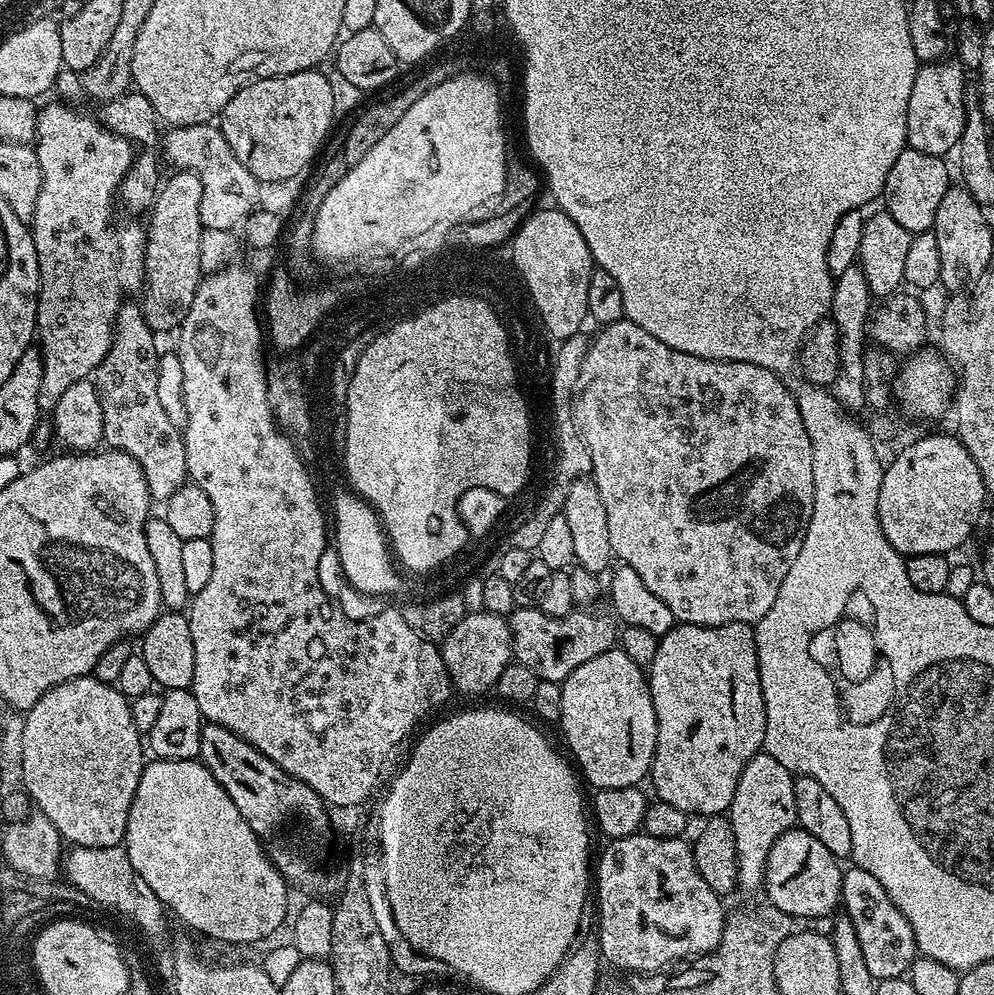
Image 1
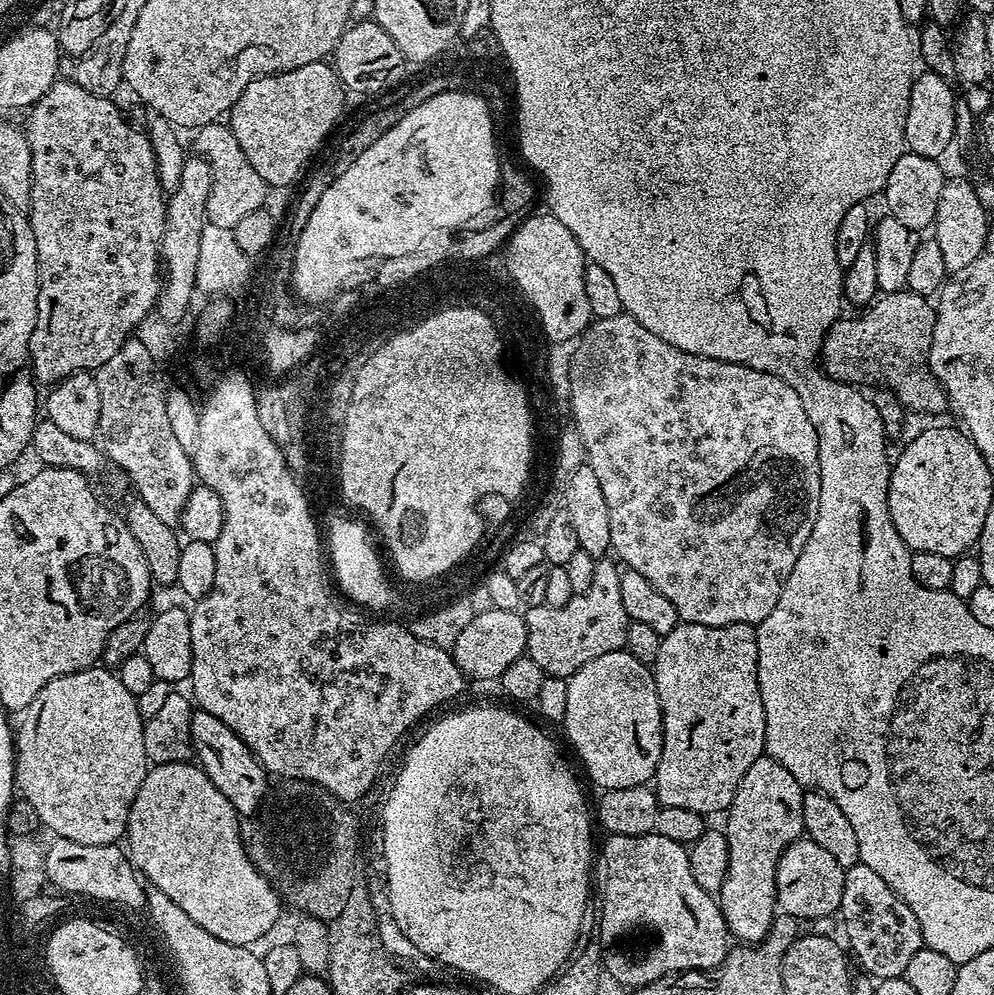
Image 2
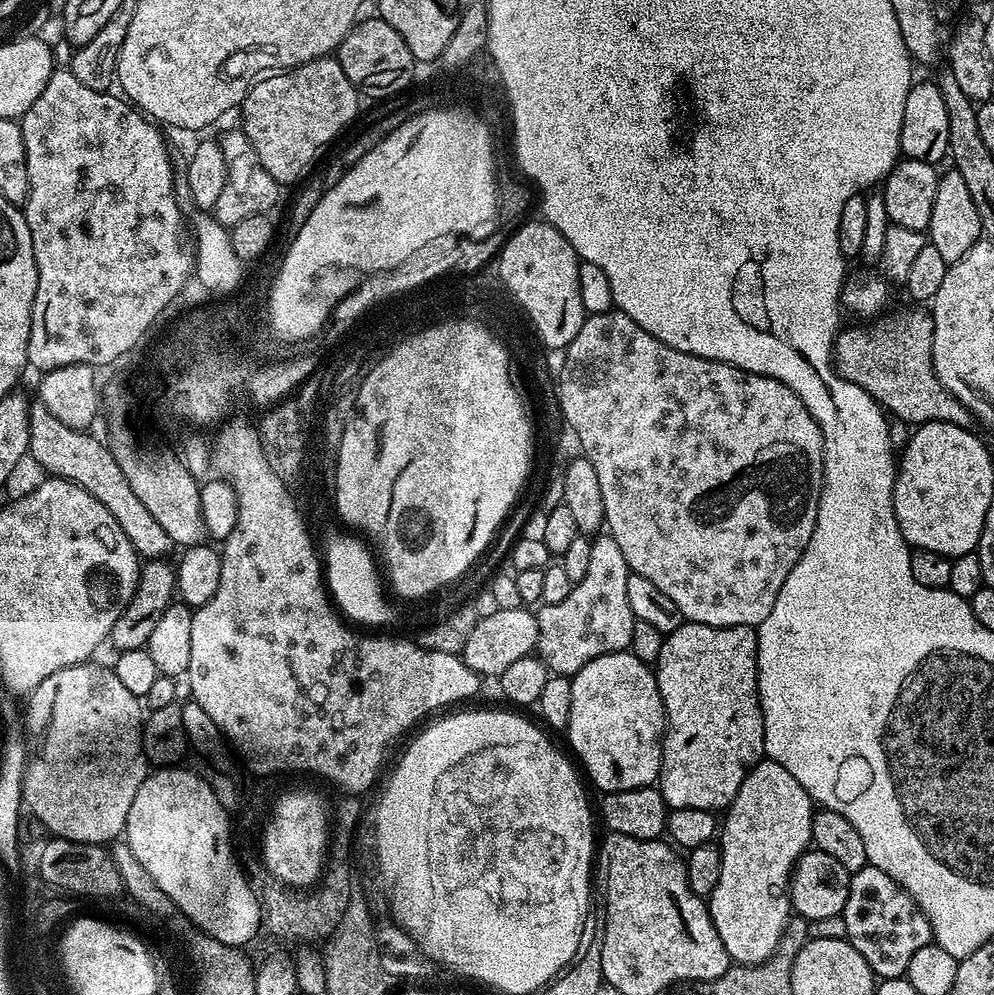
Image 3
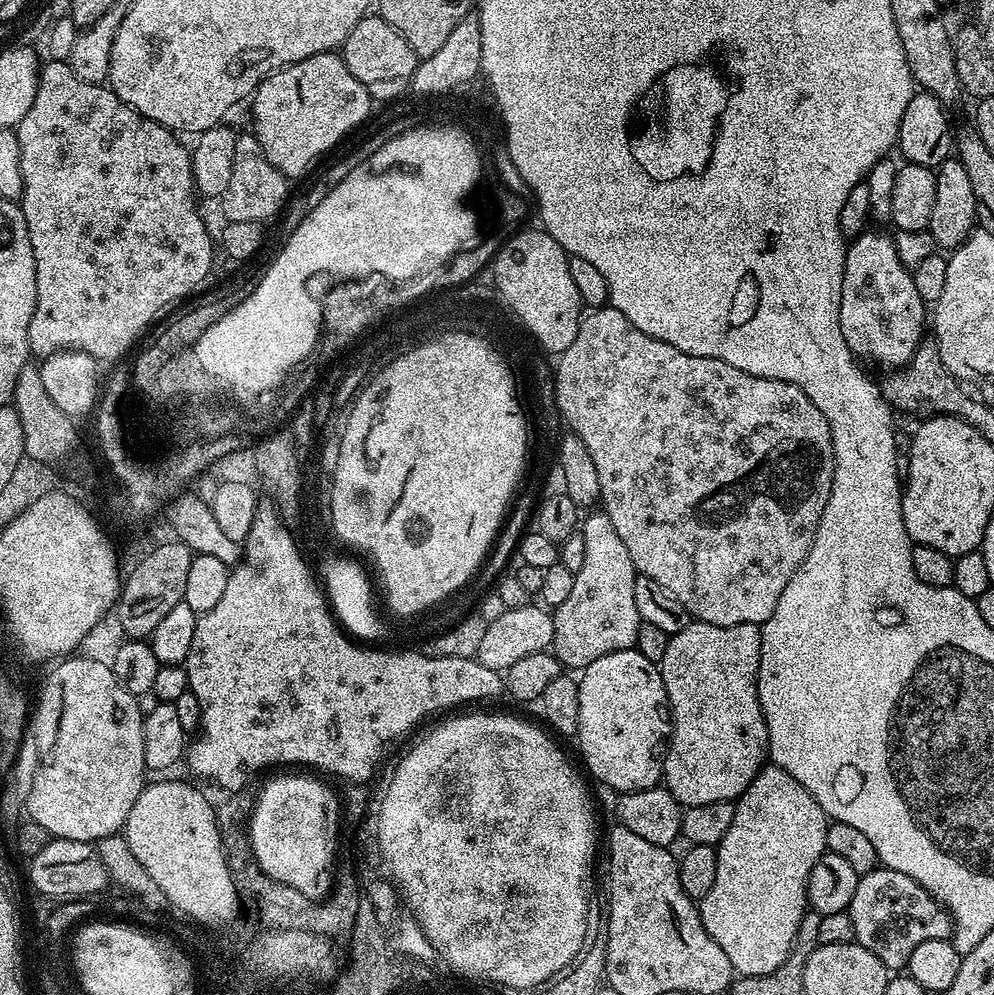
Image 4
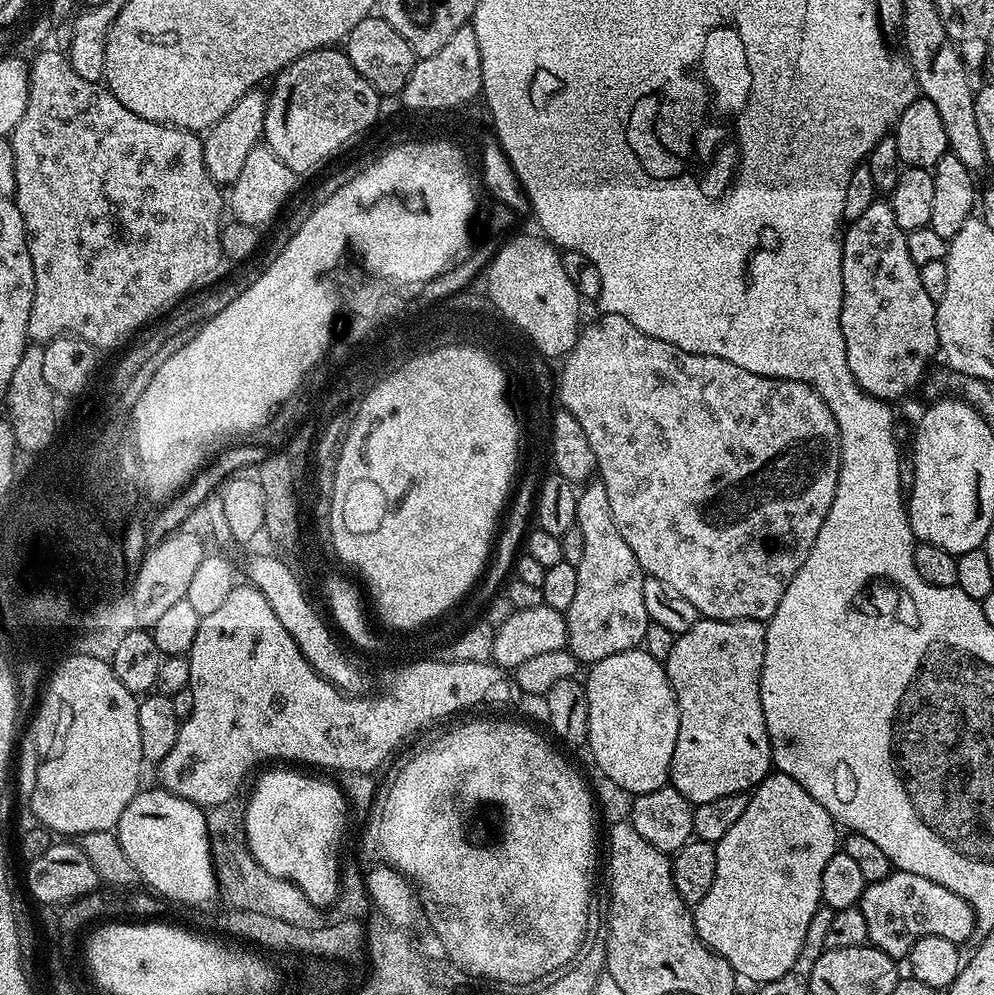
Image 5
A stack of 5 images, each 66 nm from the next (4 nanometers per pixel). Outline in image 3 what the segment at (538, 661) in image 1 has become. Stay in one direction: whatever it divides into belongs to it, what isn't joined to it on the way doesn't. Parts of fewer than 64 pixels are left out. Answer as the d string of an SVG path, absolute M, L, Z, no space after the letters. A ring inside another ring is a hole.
M600 534L592 540L590 550L590 570L586 570L586 578L582 582L573 584L570 594L562 598L557 604L544 604L536 612L538 622L538 642L536 652L544 665L548 667L549 673L569 678L576 675L586 662L594 658L602 658L606 654L615 652L626 652L632 647L634 638L634 622L637 620L634 610L630 610L630 594L626 591L626 582L630 575L626 558L622 558L622 549L618 542L607 534Z

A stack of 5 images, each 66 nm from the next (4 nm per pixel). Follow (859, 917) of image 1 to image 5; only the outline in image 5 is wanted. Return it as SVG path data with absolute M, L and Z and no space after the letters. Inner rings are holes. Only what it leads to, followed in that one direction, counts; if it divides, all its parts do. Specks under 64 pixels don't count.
M889 872L886 878L865 887L858 907L866 920L867 943L897 962L907 957L918 938L941 936L963 945L976 932L976 915L971 906L954 890L946 890L946 886L938 886L938 882L922 878L922 874Z

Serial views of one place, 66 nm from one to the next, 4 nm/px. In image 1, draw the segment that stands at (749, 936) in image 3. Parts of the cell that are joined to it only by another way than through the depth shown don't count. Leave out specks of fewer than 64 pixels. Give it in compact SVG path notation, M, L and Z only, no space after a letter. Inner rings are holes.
M763 750L757 752L742 770L742 778L738 778L738 786L726 815L734 830L734 846L738 846L739 891L759 893L764 887L770 846L774 846L780 835L796 824L794 773L786 770L778 758L770 758Z

